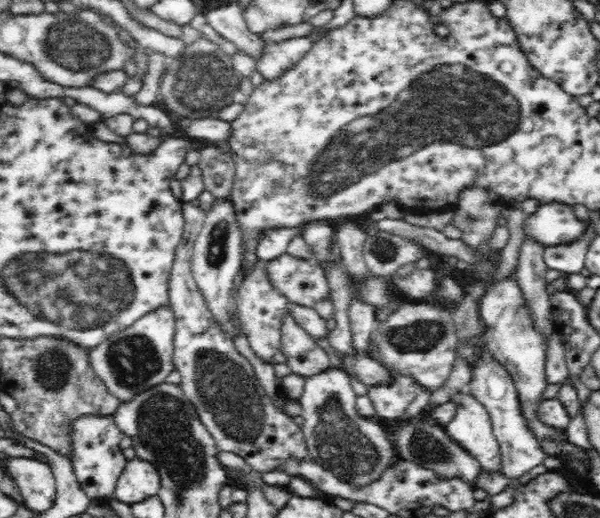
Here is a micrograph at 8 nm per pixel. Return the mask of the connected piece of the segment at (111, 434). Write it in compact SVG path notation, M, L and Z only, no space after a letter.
M112 415L84 416L74 424L72 441L75 455L71 459L71 465L80 487L90 499L114 497L117 477L120 477L128 463L119 446L122 438L123 435Z

